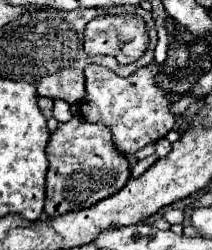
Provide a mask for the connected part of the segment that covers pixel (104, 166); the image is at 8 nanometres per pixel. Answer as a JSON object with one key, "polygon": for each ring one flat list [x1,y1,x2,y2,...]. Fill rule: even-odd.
{"polygon":[[75,116,69,122,59,122,47,146,47,158,49,172,47,172,45,214,51,218,73,210,89,208,99,200,117,194,131,178,129,160,125,154,113,148,109,128,105,128,105,124,87,122,81,116]]}

